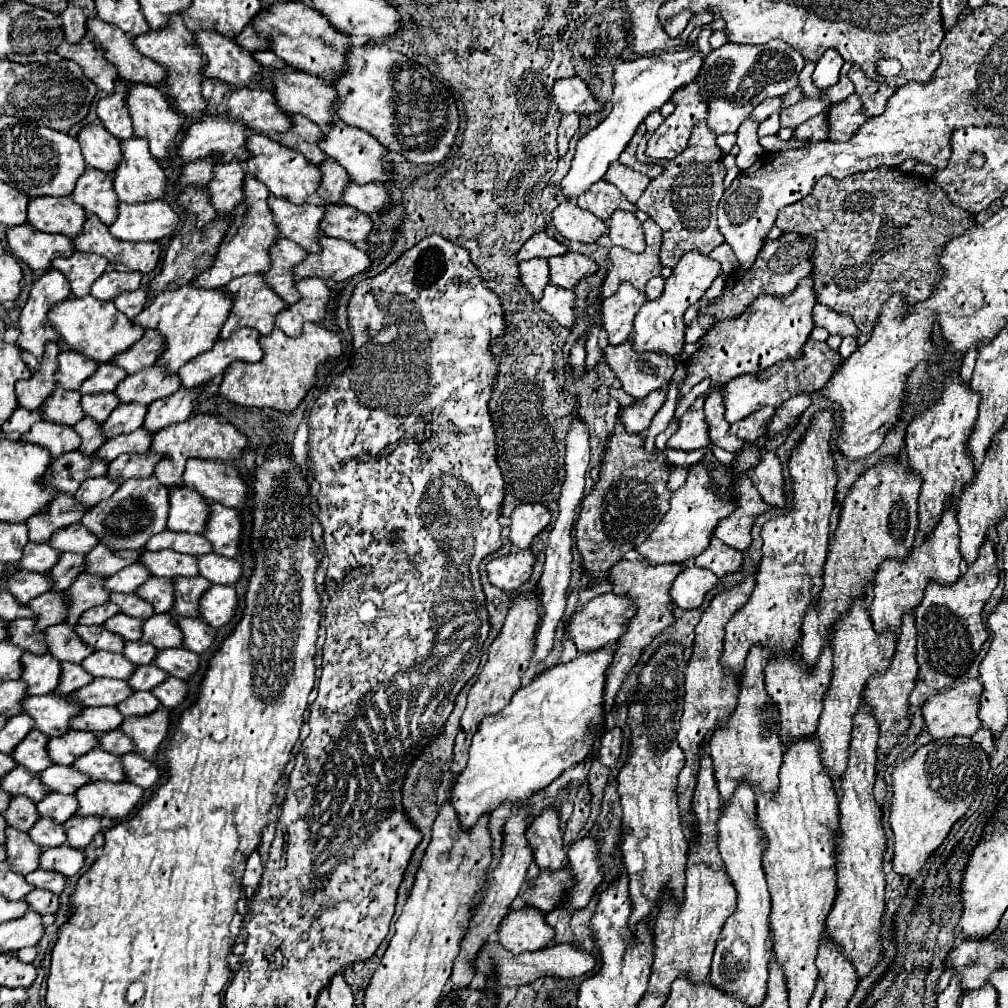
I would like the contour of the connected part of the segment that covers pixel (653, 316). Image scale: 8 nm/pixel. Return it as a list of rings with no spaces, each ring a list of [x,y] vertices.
[[[700,251],[684,253],[678,265],[672,269],[672,275],[666,279],[664,293],[654,301],[646,301],[646,305],[642,305],[642,309],[638,311],[638,317],[634,321],[634,337],[632,337],[636,351],[658,351],[668,355],[680,353],[686,331],[682,317],[690,305],[700,301],[700,297],[720,275],[720,271],[722,271],[720,263],[714,261],[710,255],[704,255]]]

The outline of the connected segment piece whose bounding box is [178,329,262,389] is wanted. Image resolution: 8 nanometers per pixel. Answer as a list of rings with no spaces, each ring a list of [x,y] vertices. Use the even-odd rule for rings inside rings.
[[[238,329],[230,339],[218,339],[210,351],[196,355],[184,363],[184,367],[180,367],[178,377],[182,387],[198,387],[210,377],[224,373],[224,369],[234,361],[258,361],[262,357],[258,337],[260,333],[256,329]]]

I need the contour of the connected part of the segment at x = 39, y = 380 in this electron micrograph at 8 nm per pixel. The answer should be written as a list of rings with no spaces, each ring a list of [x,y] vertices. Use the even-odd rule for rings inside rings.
[[[46,343],[44,357],[38,365],[38,371],[32,373],[28,381],[18,381],[16,383],[16,395],[18,403],[26,407],[28,411],[38,411],[42,407],[42,401],[54,391],[54,371],[58,369],[58,343]]]

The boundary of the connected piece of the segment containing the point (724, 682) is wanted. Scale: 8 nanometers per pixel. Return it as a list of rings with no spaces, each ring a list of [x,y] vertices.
[[[756,573],[746,577],[742,583],[732,585],[726,591],[720,591],[716,597],[712,597],[710,607],[702,613],[700,623],[696,625],[696,639],[694,639],[694,649],[692,657],[686,667],[686,695],[684,695],[684,713],[682,713],[682,727],[678,731],[678,743],[686,755],[686,765],[678,775],[678,803],[680,803],[680,815],[686,825],[692,825],[692,811],[690,811],[690,801],[692,801],[692,791],[696,785],[696,775],[700,767],[700,757],[698,757],[698,745],[708,739],[720,719],[724,719],[730,711],[732,705],[736,705],[736,681],[732,681],[732,673],[722,667],[720,655],[724,651],[724,627],[728,619],[734,615],[736,609],[740,609],[746,601],[748,595],[754,589]]]

